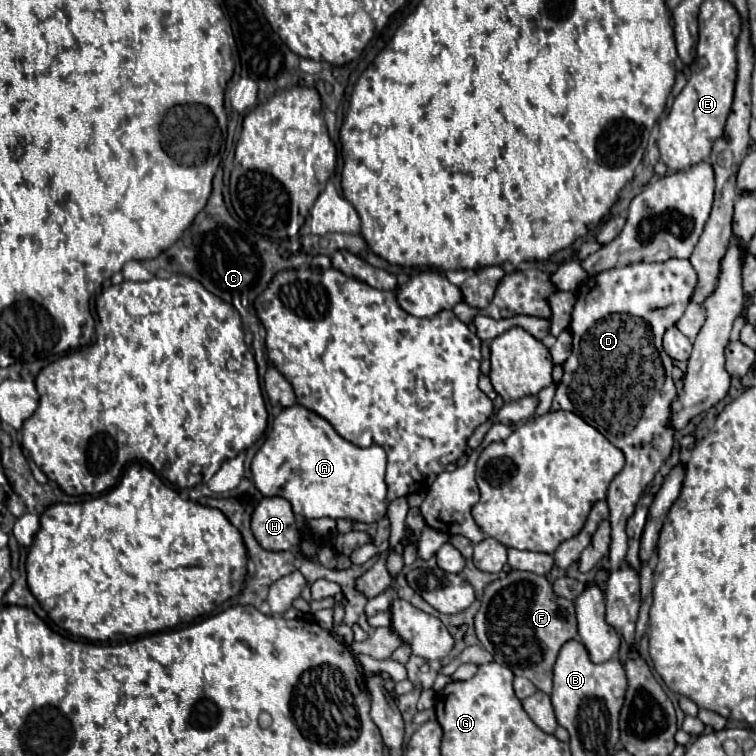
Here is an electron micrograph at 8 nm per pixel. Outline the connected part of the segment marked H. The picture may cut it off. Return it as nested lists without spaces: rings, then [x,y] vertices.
[[[262,498],[252,514],[252,532],[256,542],[270,552],[282,552],[298,546],[300,526],[284,498]]]

